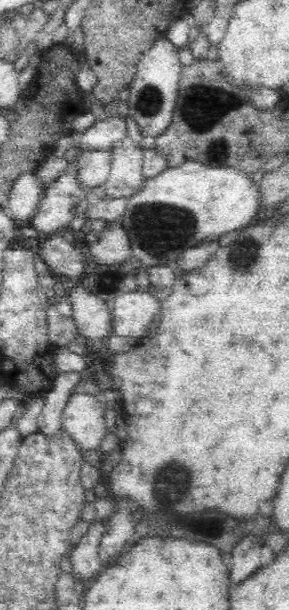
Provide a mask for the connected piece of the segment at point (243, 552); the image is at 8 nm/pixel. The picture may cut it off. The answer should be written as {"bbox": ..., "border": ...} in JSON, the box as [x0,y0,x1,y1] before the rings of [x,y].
{"bbox":[227,537,261,586],"border":[[[243,537],[239,541],[239,546],[233,548],[233,552],[231,552],[233,558],[231,558],[229,576],[227,576],[231,586],[245,582],[261,567],[257,540],[259,540],[257,537]]]}

